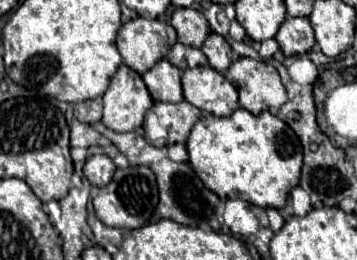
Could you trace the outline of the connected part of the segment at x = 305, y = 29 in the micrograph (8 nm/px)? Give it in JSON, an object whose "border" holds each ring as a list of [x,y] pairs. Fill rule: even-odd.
{"border":[[[286,17],[276,33],[276,41],[286,57],[298,57],[314,47],[314,31],[306,17]]]}

